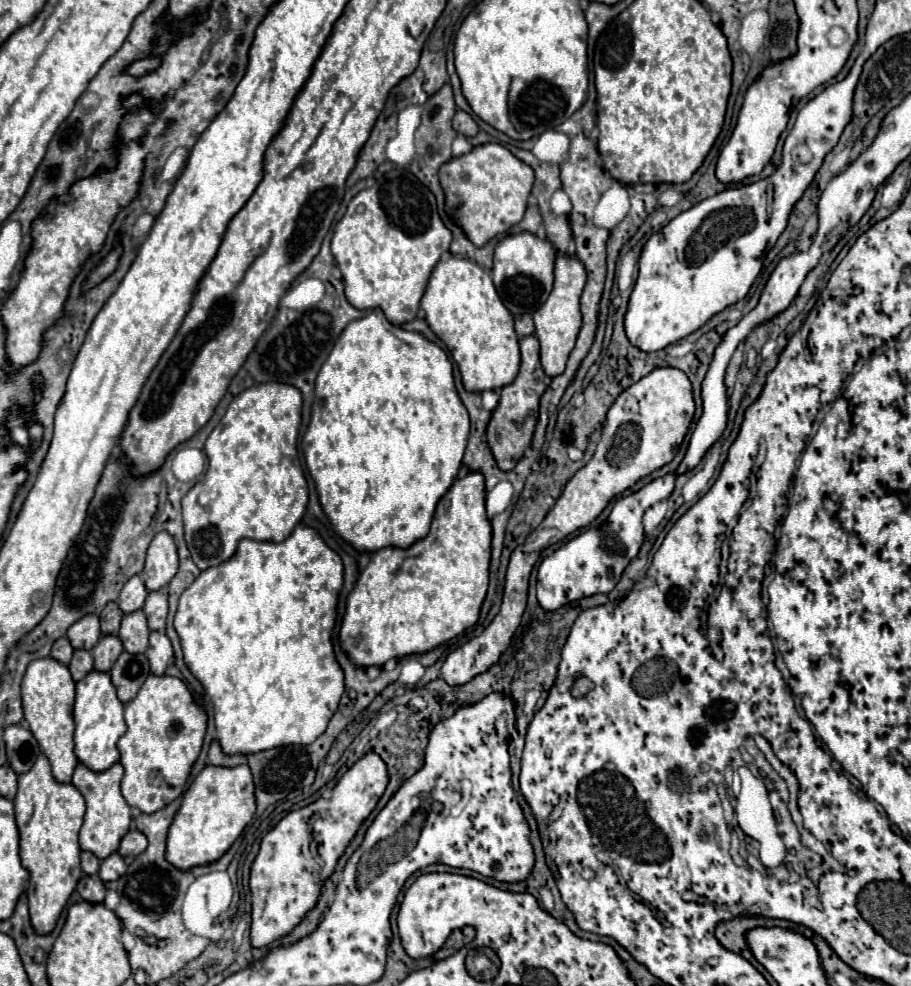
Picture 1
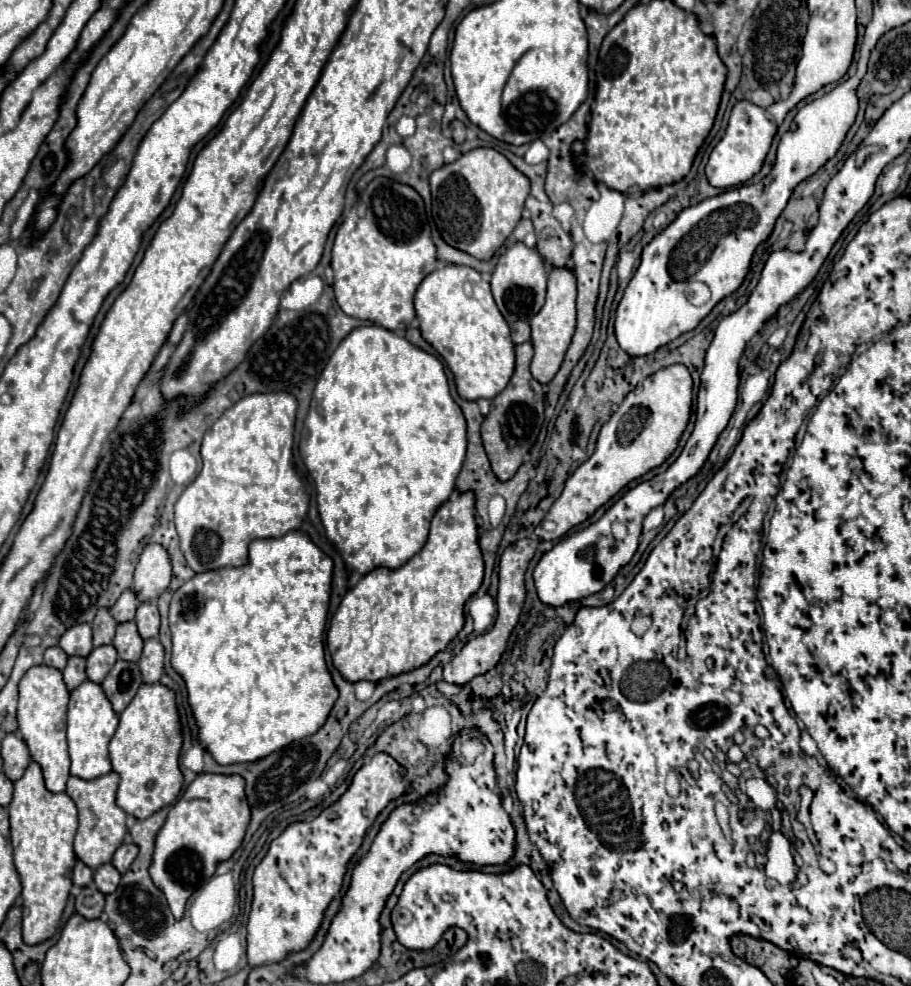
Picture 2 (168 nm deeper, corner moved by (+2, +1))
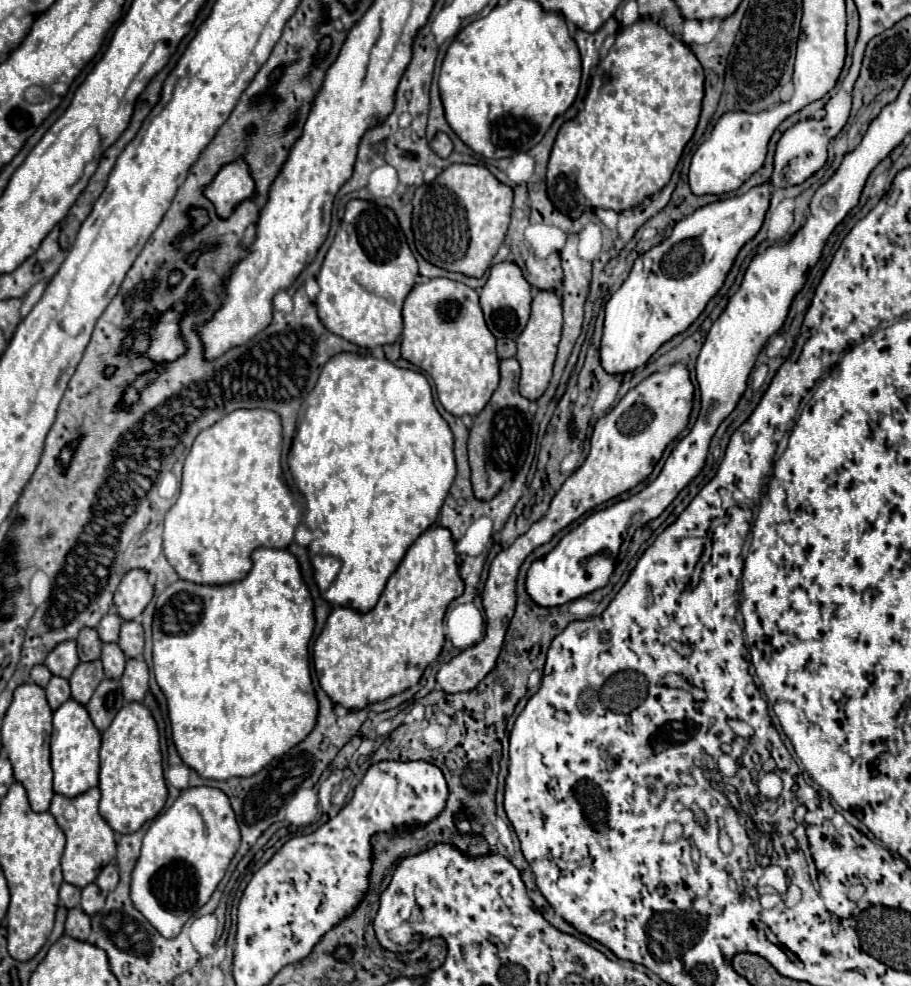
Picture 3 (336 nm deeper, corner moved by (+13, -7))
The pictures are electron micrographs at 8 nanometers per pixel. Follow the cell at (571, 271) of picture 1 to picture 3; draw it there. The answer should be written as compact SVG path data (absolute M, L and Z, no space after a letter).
M537 292L531 304L531 318L517 338L517 362L521 364L521 378L519 378L519 394L527 400L537 400L543 396L543 392L549 386L551 380L551 370L557 354L557 344L561 338L561 326L563 326L563 316L561 316L561 300L555 296L555 292Z

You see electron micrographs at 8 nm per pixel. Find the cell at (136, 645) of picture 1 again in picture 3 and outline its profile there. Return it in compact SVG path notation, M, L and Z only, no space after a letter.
M103 644L101 662L103 662L107 678L115 678L115 680L121 678L125 670L125 656L117 644Z

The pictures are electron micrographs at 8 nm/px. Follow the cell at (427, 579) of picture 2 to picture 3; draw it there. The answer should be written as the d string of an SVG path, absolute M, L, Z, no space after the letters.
M431 526L423 532L413 546L407 550L399 568L387 580L387 586L377 602L377 606L367 612L355 612L353 608L335 606L327 618L323 632L313 644L313 666L317 680L325 694L347 710L363 710L371 702L383 702L411 686L415 686L425 668L439 656L445 636L443 636L443 616L451 600L463 594L463 580L459 576L455 542L451 532L441 526Z

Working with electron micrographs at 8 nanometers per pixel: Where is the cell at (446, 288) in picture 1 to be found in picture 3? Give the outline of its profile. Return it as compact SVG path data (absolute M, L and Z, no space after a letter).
M433 278L415 284L405 298L401 358L433 378L439 402L455 416L477 416L499 384L495 336L483 320L479 294L449 278Z

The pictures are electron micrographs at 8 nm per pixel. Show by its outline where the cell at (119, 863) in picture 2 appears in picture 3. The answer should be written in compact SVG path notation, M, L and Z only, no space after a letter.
M107 864L107 866L101 870L99 878L97 878L97 886L101 888L103 894L109 894L111 890L115 890L117 882L119 882L119 874L117 874L115 864Z

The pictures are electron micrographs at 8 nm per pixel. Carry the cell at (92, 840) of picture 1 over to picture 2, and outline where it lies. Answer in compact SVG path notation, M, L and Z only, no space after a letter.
M108 772L92 780L70 776L66 786L66 792L76 802L78 816L80 816L80 826L74 838L74 852L92 870L112 860L116 848L122 844L126 834L126 812L116 804L118 784L120 784L120 776L116 772Z

